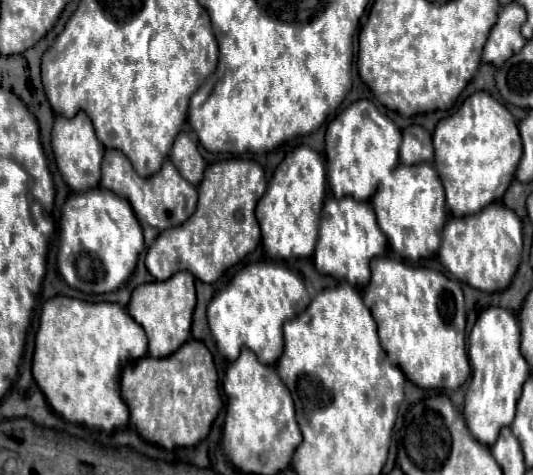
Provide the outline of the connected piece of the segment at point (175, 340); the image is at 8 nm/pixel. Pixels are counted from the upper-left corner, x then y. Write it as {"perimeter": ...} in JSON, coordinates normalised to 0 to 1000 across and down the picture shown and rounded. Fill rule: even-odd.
{"perimeter":[[[336,571],[313,592],[287,592],[253,604],[246,634],[238,642],[242,663],[272,693],[280,714],[280,747],[291,754],[328,743],[355,714],[362,651],[366,651],[366,583],[351,571]]]}

